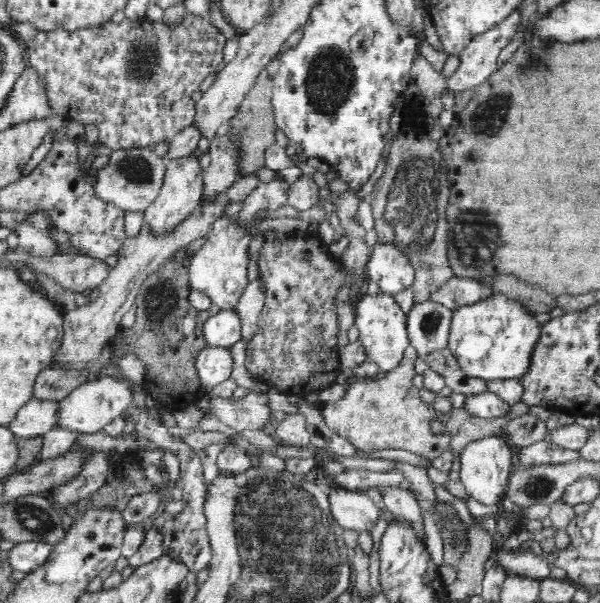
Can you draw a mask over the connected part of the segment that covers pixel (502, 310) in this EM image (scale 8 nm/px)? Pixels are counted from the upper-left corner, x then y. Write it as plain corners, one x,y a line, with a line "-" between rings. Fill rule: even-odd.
496,292
487,300
453,312
448,348
467,376
485,381
519,379
531,368
542,326
519,301

